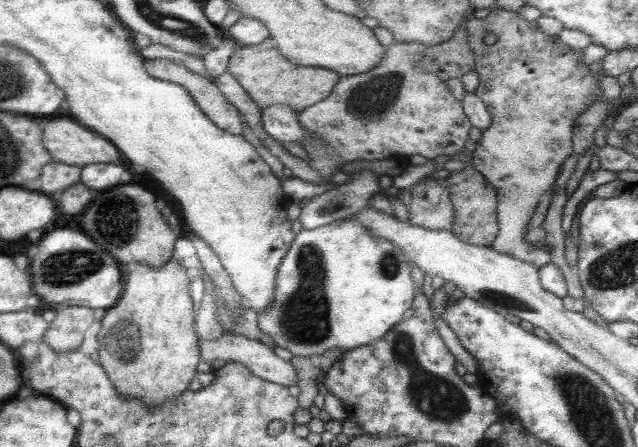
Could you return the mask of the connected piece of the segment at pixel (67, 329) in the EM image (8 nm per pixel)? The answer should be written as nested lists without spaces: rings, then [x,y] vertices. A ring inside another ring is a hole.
[[[65,307],[56,311],[58,313],[46,327],[41,341],[55,352],[78,349],[84,331],[93,322],[92,310],[86,307]]]

